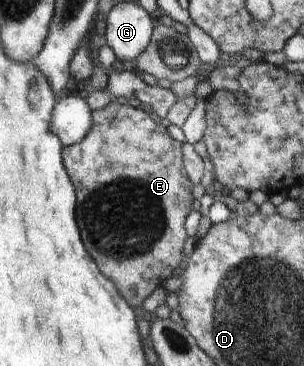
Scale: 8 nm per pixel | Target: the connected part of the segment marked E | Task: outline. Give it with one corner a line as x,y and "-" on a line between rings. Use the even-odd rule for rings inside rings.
117,100
115,102
108,101
103,109
92,111
92,126
90,126
88,134
78,144
64,146
62,154
64,154
66,172
68,172
74,188
76,188
76,224
78,224
78,230
80,230
80,236
82,236
82,242
84,242
88,254
94,258
100,272
116,284
116,288
120,290
120,296
130,308
142,306
144,300
158,286
163,286
164,280
178,272
180,262
183,260
183,246
188,237
184,224
191,211
193,182
188,178
183,166
182,143
170,137
167,128
155,122
151,114
146,112
146,109
143,110
140,106
137,108
126,101

